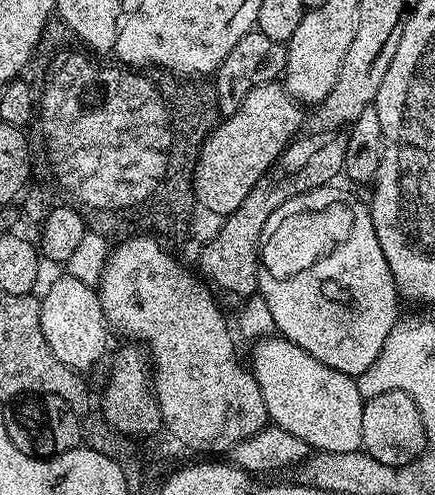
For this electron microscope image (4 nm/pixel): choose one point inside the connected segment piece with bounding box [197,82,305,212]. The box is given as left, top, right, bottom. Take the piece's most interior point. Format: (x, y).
(246, 144)

